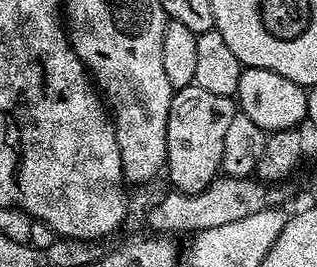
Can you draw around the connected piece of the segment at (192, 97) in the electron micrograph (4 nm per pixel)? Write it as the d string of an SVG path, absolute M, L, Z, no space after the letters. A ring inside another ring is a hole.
M181 87L170 101L170 113L166 121L166 176L177 191L193 195L218 178L222 165L222 137L230 121L238 113L238 104L230 95L206 93L206 89Z

